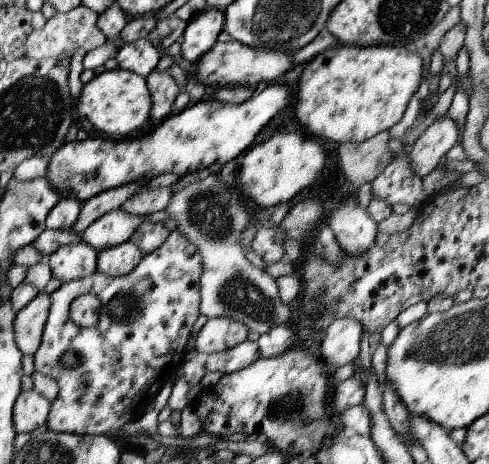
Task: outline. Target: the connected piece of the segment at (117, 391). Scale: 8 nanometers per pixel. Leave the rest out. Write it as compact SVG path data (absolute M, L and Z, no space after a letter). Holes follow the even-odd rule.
M172 230L169 232L168 237L162 242L162 245L158 249L154 249L152 253L142 256L142 259L138 262L138 265L134 267L130 273L123 276L110 277L102 273L94 272L88 275L88 277L81 277L61 285L49 295L50 305L49 311L44 324L40 345L36 349L36 353L33 355L33 371L46 373L48 376L54 378L56 385L58 386L58 393L56 393L56 399L50 404L50 409L47 415L46 426L51 429L52 432L66 432L75 433L78 435L105 435L111 439L114 439L114 435L120 430L120 428L132 421L135 418L140 417L145 413L150 405L153 403L156 393L166 385L166 383L173 382L176 377L176 371L178 367L183 364L184 361L184 345L189 337L192 323L199 315L199 277L202 273L202 259L200 259L200 253L196 251L196 247L192 243L188 243L188 239L184 235L180 235L180 231ZM79 295L94 295L98 301L100 301L100 307L98 309L98 319L96 319L96 325L94 327L78 327L70 321L68 317L68 309L70 309L70 303L76 299ZM66 351L74 351L78 353L78 365L76 367L64 367L60 363L60 355L66 353Z

